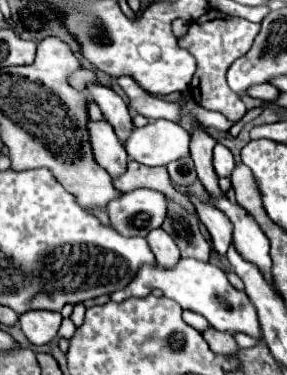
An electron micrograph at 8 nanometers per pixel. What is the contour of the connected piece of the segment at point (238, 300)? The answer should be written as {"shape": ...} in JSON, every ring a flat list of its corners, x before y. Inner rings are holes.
{"shape":[[180,257,178,263,172,269,164,269,160,265,142,265,136,273,136,277,120,291,112,293,112,301,124,301,130,297,146,297,152,289,160,289,164,297,174,299,182,309,190,309,194,313,200,313,206,317,206,321,218,329,218,331,230,331,230,333,246,333,252,337,260,337,260,325,256,317,256,307,250,303,248,295,244,291,238,291,230,285,226,279,226,273,212,265,204,263,192,257]]}

